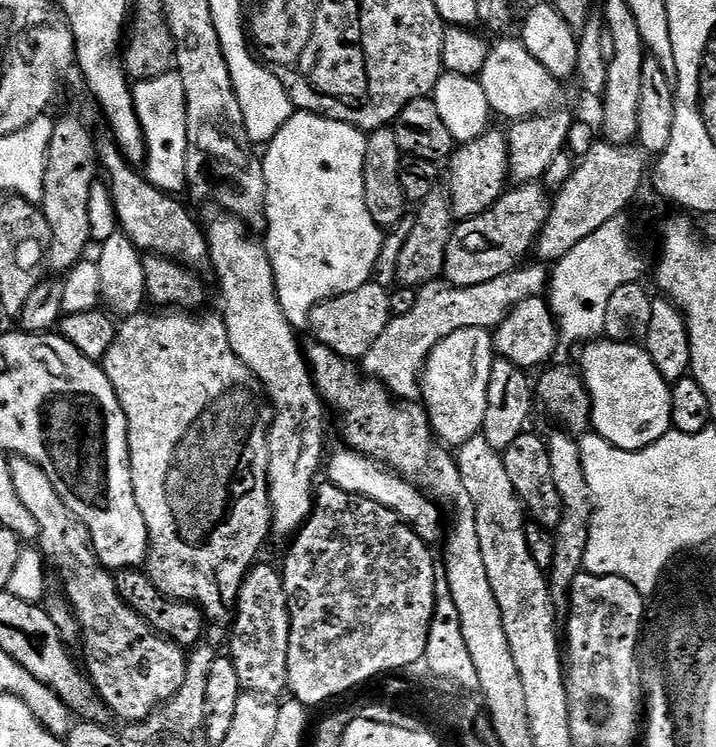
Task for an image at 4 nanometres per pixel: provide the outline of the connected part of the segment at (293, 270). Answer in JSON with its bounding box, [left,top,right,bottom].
[262,110,385,329]

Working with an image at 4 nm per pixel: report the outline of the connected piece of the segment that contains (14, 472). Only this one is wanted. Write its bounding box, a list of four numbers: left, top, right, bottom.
[7,455,188,725]

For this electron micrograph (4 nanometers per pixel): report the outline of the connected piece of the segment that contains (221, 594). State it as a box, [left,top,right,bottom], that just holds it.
[102,310,272,621]

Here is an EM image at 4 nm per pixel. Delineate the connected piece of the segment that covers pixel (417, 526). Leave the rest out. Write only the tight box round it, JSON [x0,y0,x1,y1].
[327,451,441,542]

